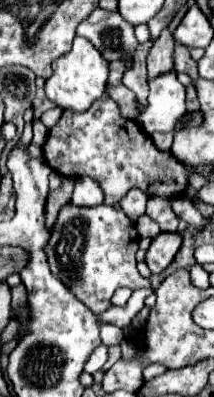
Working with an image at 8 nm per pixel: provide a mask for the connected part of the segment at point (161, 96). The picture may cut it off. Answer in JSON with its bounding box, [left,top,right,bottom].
[138,71,186,135]

